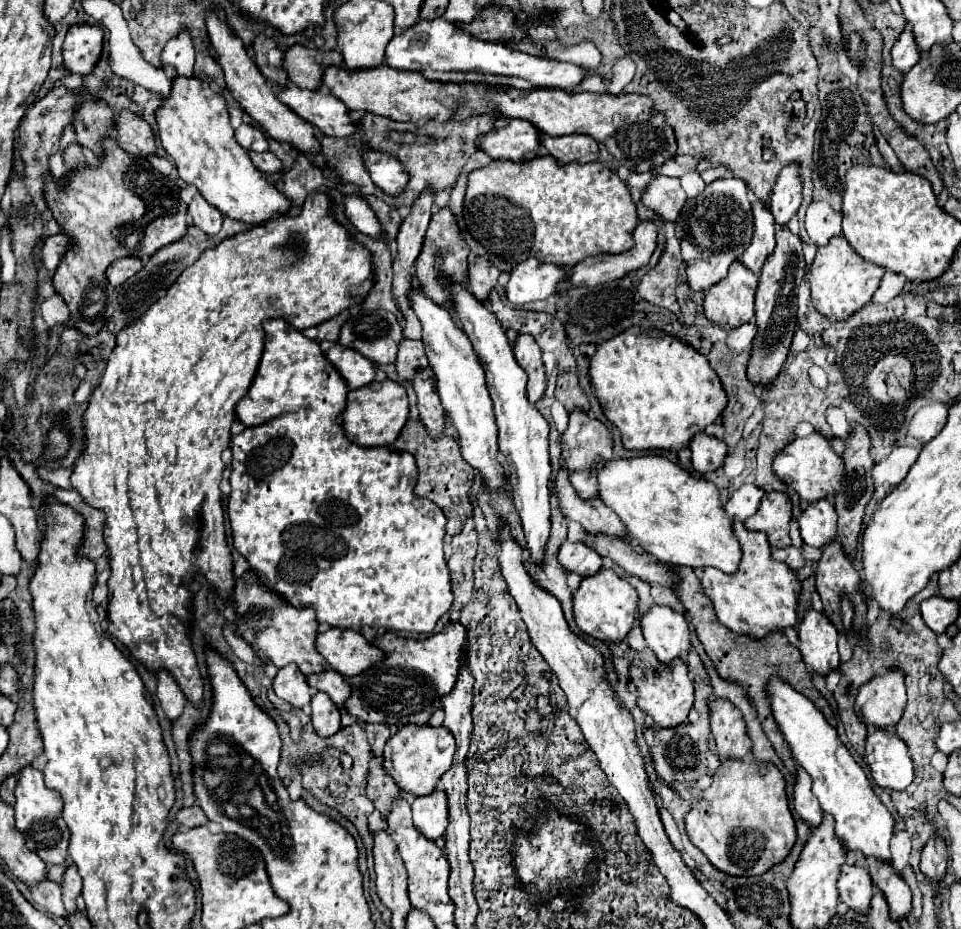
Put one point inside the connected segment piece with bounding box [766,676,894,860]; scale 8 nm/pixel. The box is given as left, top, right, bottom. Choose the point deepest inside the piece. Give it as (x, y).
(862, 821)

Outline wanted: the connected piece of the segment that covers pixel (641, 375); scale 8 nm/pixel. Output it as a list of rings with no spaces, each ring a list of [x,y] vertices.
[[[624,330],[598,346],[590,358],[590,378],[604,416],[620,430],[628,450],[682,450],[690,444],[696,472],[706,474],[724,466],[728,446],[706,436],[704,428],[722,414],[728,396],[706,356],[688,344],[660,330]]]

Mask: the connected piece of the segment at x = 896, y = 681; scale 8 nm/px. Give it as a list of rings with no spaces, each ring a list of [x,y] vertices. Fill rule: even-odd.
[[[892,668],[884,674],[876,674],[870,682],[860,686],[854,702],[856,714],[866,726],[886,728],[898,724],[906,706],[904,674]]]

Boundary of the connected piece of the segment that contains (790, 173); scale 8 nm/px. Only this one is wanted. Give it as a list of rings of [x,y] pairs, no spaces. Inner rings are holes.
[[[794,162],[784,166],[776,178],[776,186],[772,188],[770,212],[778,226],[786,226],[792,214],[800,208],[802,202],[802,182],[800,182],[800,166]]]

